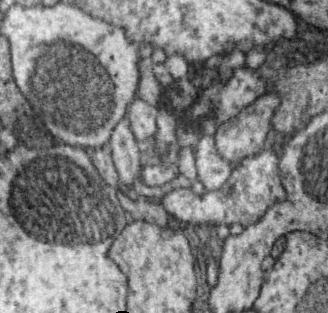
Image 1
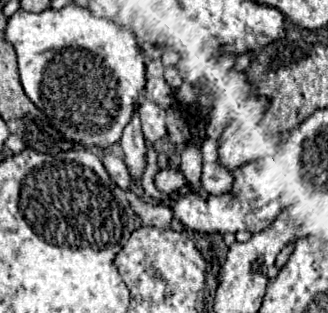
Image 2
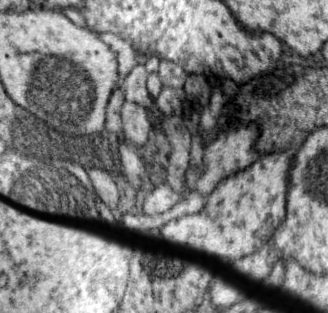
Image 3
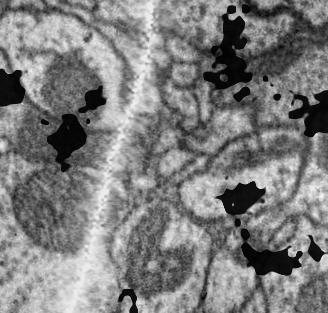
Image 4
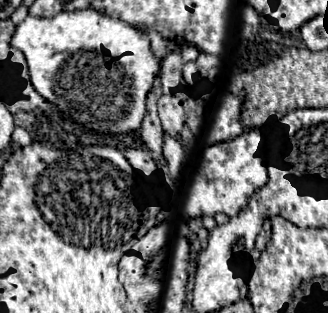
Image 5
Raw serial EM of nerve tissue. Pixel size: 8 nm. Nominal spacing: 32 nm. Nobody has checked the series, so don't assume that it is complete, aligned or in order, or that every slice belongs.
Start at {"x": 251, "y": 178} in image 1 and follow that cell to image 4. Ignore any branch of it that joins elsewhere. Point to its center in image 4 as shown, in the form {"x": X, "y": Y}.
{"x": 251, "y": 176}

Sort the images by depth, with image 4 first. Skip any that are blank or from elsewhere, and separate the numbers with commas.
4, 3, 5, 2, 1

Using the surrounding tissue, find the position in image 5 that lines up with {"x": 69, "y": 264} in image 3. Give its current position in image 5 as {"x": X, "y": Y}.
{"x": 78, "y": 296}

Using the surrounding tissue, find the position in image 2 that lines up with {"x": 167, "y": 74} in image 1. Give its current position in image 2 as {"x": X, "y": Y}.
{"x": 177, "y": 78}

